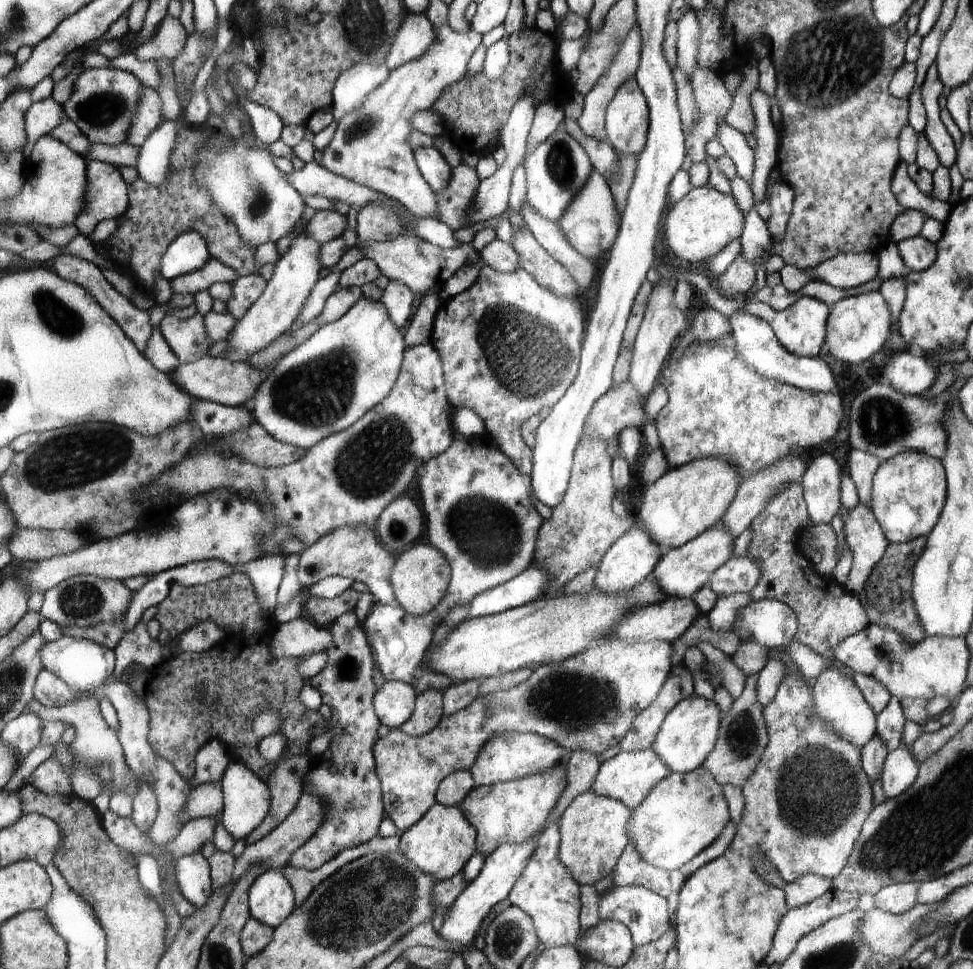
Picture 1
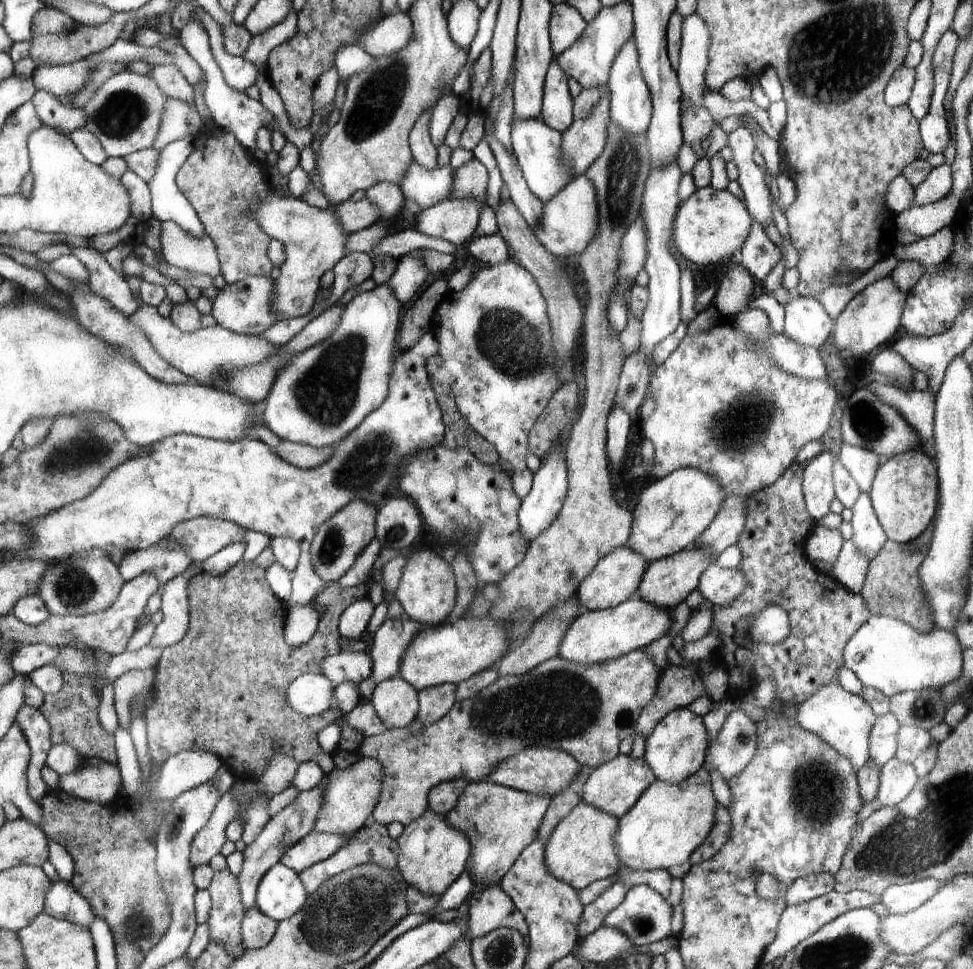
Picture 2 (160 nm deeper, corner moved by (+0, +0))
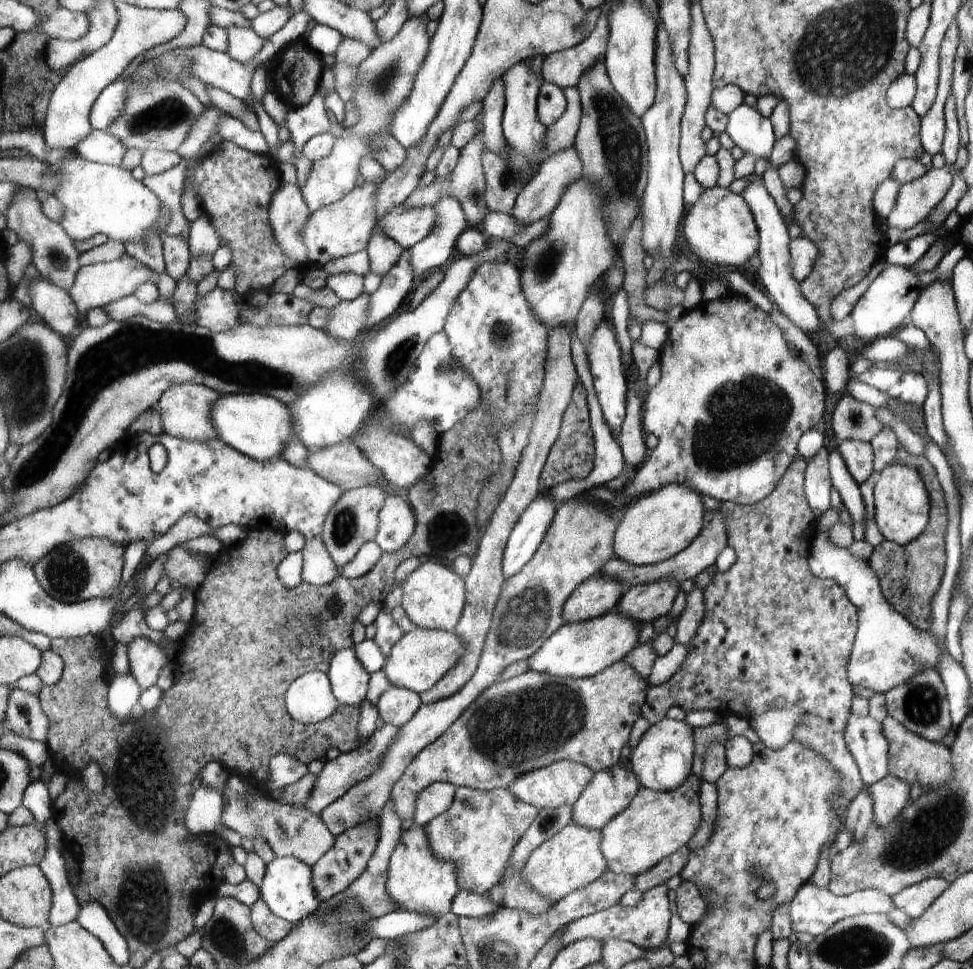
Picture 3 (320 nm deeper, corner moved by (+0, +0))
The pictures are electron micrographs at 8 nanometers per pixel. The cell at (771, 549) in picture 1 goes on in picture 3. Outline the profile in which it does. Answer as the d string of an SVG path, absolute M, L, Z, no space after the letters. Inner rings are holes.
M798 455L777 488L760 502L753 505L730 501L721 503L719 511L723 515L727 544L735 550L736 562L728 570L717 570L713 574L703 590L704 616L694 640L689 642L688 655L670 680L661 685L650 685L650 702L641 706L641 711L642 717L653 725L668 716L670 708L674 707L683 708L686 713L717 710L720 720L736 714L752 720L772 709L799 707L804 718L796 725L793 740L825 756L840 772L844 788L833 798L833 806L837 808L837 814L844 817L847 806L865 786L844 737L854 698L854 690L847 677L847 664L855 641L858 609L835 580L821 579L810 573L808 548L812 540L810 522L814 520L814 513L805 497L807 471L808 461Z

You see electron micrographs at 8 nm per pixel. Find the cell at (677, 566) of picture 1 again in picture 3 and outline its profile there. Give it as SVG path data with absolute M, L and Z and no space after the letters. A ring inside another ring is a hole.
M660 581L632 586L624 592L615 609L638 623L651 623L670 614L680 592L679 584L677 581Z

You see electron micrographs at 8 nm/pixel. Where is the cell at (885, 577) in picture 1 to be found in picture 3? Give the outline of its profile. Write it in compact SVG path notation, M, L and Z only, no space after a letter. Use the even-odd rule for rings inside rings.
M897 445L894 461L916 468L922 475L928 487L929 498L932 500L929 524L925 532L909 545L904 546L884 539L882 544L873 547L868 564L876 572L882 594L890 606L906 618L913 627L926 632L932 628L932 602L940 589L945 574L945 562L948 560L946 554L948 506L940 479L937 477L937 470L924 455L910 454L904 447Z

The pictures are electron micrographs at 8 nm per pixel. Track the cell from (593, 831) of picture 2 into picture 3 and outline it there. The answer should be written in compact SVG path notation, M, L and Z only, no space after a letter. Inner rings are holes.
M571 822L530 854L521 868L522 880L532 892L541 894L549 901L562 900L570 893L592 884L608 871L608 860L601 850L601 842L599 830L586 829Z

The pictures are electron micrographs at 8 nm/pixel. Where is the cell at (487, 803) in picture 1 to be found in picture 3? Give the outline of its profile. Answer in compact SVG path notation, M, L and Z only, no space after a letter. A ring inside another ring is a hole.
M456 787L453 803L450 804L448 810L432 819L424 828L428 834L428 842L432 846L433 854L438 859L456 864L457 885L460 890L484 895L504 877L503 872L510 855L513 853L513 848L528 830L538 811L535 806L522 802L508 788L481 791L470 787Z

